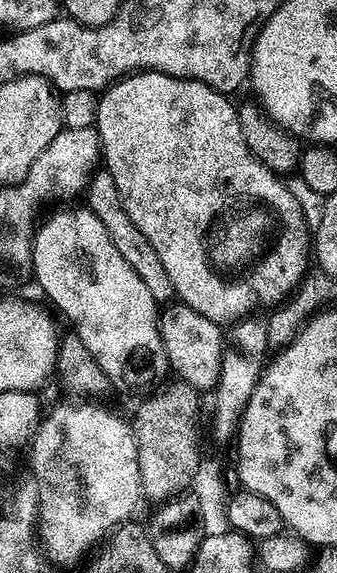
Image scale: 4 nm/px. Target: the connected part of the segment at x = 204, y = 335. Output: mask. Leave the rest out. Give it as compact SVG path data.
M174 301L161 308L158 316L158 332L164 345L169 370L175 371L178 374L175 376L181 382L192 385L199 393L217 388L218 378L222 372L224 346L224 331L219 324L208 321L204 313L196 313L196 309L187 307L185 303Z

